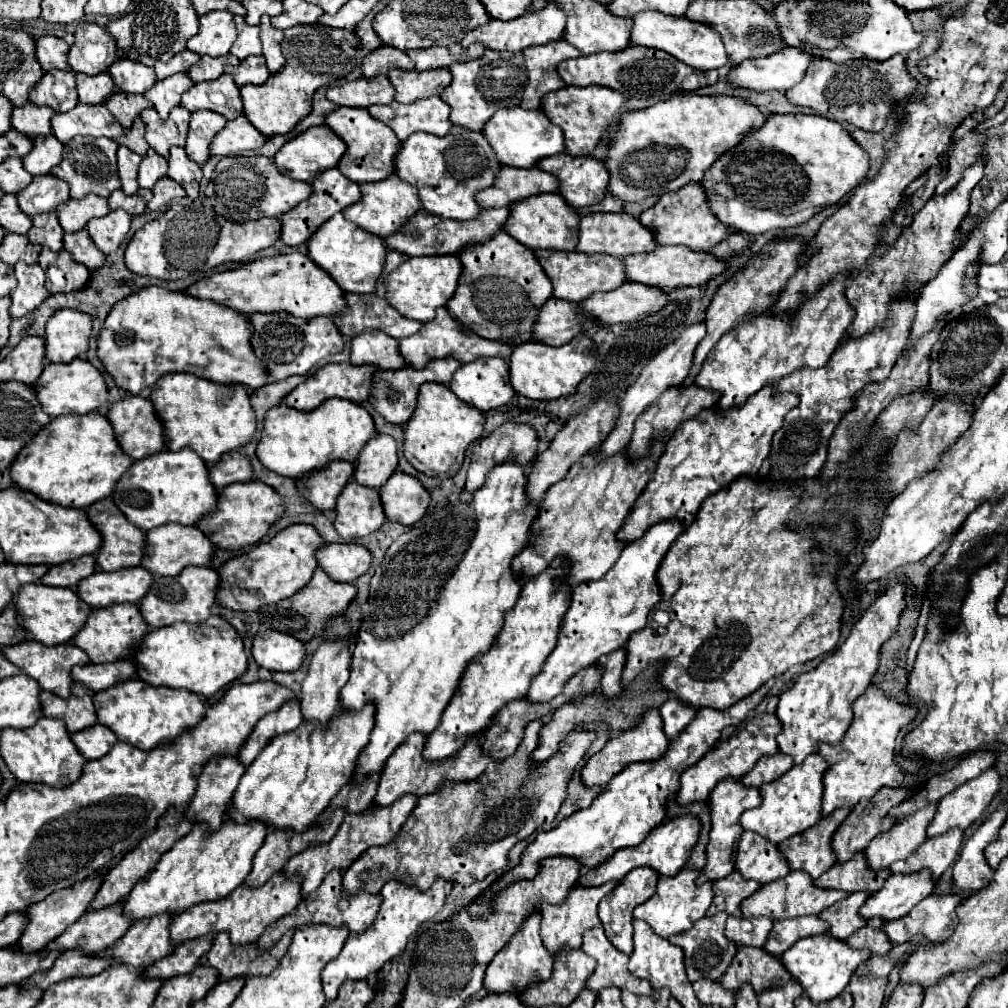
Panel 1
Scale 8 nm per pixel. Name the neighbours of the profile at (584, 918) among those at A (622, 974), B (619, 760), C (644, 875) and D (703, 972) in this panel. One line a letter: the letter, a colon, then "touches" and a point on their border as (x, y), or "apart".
A: touches (585, 933)
B: apart
C: touches (599, 903)
D: apart

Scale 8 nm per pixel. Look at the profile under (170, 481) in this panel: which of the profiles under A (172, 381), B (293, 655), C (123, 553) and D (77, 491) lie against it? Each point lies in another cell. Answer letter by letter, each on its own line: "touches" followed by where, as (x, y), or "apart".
A: touches (191, 450)
B: apart
C: touches (125, 516)
D: touches (120, 478)

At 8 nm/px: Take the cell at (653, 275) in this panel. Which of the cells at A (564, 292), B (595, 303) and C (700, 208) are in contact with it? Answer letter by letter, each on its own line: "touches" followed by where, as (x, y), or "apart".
A: touches (625, 269)
B: touches (649, 284)
C: touches (685, 246)

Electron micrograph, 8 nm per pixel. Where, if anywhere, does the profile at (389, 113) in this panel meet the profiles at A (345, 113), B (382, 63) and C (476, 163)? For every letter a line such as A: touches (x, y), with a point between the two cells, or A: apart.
A: touches (384, 125)
B: apart
C: touches (428, 133)

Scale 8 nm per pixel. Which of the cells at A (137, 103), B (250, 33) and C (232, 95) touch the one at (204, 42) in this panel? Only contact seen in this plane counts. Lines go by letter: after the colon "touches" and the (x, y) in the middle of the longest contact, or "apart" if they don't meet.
A: apart
B: touches (236, 31)
C: apart

